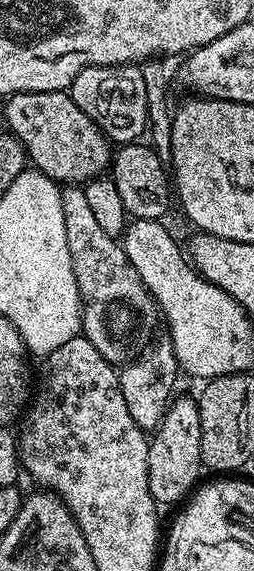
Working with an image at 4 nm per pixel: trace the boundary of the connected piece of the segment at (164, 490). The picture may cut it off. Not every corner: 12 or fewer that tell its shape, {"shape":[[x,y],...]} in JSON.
{"shape":[[199,401],[167,406],[149,450],[156,505],[186,501],[200,483]]}

